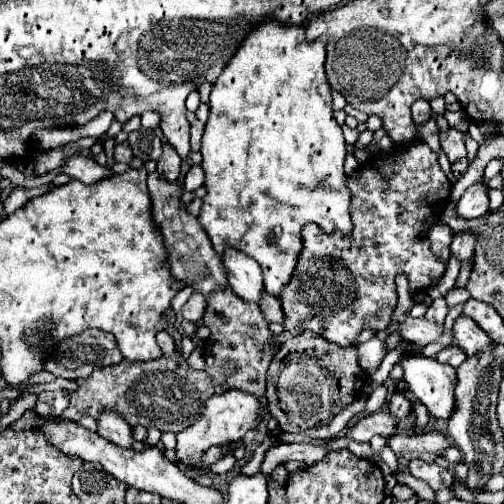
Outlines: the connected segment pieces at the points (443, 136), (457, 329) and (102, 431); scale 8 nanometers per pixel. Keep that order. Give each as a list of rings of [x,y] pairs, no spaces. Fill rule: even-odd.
[[[450,129],[447,132],[440,132],[440,145],[450,163],[456,163],[460,157],[466,157],[466,147],[464,147],[464,133]]]
[[[458,317],[454,321],[454,341],[456,345],[470,357],[476,355],[478,351],[482,351],[482,347],[490,347],[490,343],[494,343],[486,331],[482,331],[472,319],[468,317]]]
[[[104,411],[100,415],[100,419],[98,419],[98,435],[108,439],[114,445],[126,447],[126,449],[132,449],[132,445],[136,443],[130,425],[114,411]]]

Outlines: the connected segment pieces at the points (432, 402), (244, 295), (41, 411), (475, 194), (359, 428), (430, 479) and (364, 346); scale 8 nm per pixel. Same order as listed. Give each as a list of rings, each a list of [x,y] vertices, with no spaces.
[[[406,355],[400,363],[412,395],[428,407],[430,415],[448,419],[454,409],[456,369],[424,355]]]
[[[226,249],[222,263],[234,293],[246,303],[260,303],[264,291],[260,265],[236,249]]]
[[[44,391],[38,395],[36,413],[38,415],[62,415],[68,407],[68,395],[64,391]]]
[[[472,185],[456,203],[456,215],[458,217],[482,217],[488,211],[488,195],[484,191],[484,185]]]
[[[378,411],[378,413],[364,415],[352,427],[352,431],[346,433],[346,437],[354,439],[354,441],[370,441],[374,435],[382,435],[388,439],[396,433],[396,427],[398,427],[398,423],[388,411]]]
[[[412,459],[410,465],[408,465],[410,473],[422,481],[426,481],[434,491],[446,487],[446,485],[452,485],[454,483],[454,475],[450,469],[444,469],[444,467],[438,467],[436,463],[426,463],[426,461],[420,461],[420,459]]]
[[[378,337],[360,343],[356,349],[358,349],[360,365],[362,365],[362,369],[368,371],[368,373],[374,373],[374,371],[378,369],[378,365],[382,363],[384,355],[388,353],[386,341],[382,341],[382,339],[378,339]]]

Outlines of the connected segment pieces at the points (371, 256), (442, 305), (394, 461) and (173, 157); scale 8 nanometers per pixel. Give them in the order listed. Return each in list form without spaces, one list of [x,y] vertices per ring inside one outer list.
[[[412,141],[396,153],[372,155],[364,165],[360,165],[348,177],[348,189],[352,191],[350,215],[354,223],[352,237],[342,237],[338,233],[326,235],[314,223],[302,229],[304,249],[298,259],[298,267],[292,275],[292,281],[282,291],[280,301],[286,315],[284,333],[274,339],[274,345],[282,345],[290,335],[296,335],[304,329],[322,335],[324,339],[338,343],[342,347],[354,345],[358,341],[358,333],[364,325],[370,325],[376,331],[382,331],[390,323],[390,315],[396,307],[396,275],[406,273],[410,279],[410,293],[416,289],[426,289],[434,285],[446,271],[444,263],[440,263],[432,251],[430,241],[424,239],[428,229],[440,221],[442,209],[450,201],[452,183],[444,175],[438,163],[438,155],[424,143]]]
[[[444,297],[433,300],[432,304],[428,308],[425,317],[428,320],[436,321],[437,323],[444,323],[448,314],[449,307]]]
[[[386,445],[382,451],[380,451],[380,459],[392,469],[392,475],[398,475],[400,473],[400,463],[398,463],[398,457],[392,453],[392,449]]]
[[[168,143],[164,145],[164,153],[158,159],[158,169],[156,171],[160,175],[164,175],[166,179],[170,179],[170,183],[178,179],[178,175],[180,175],[180,157],[176,155],[172,145],[168,145]]]

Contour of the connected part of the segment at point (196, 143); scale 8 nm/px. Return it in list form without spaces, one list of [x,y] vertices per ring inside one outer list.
[[[194,121],[192,123],[192,151],[198,153],[200,151],[200,145],[202,145],[202,135],[204,135],[204,123],[202,121]]]

